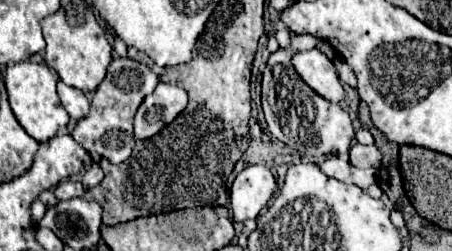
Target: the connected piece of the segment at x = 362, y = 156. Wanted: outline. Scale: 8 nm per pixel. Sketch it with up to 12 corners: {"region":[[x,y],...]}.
{"region":[[351,146],[351,164],[379,168],[381,152],[375,146]]}

